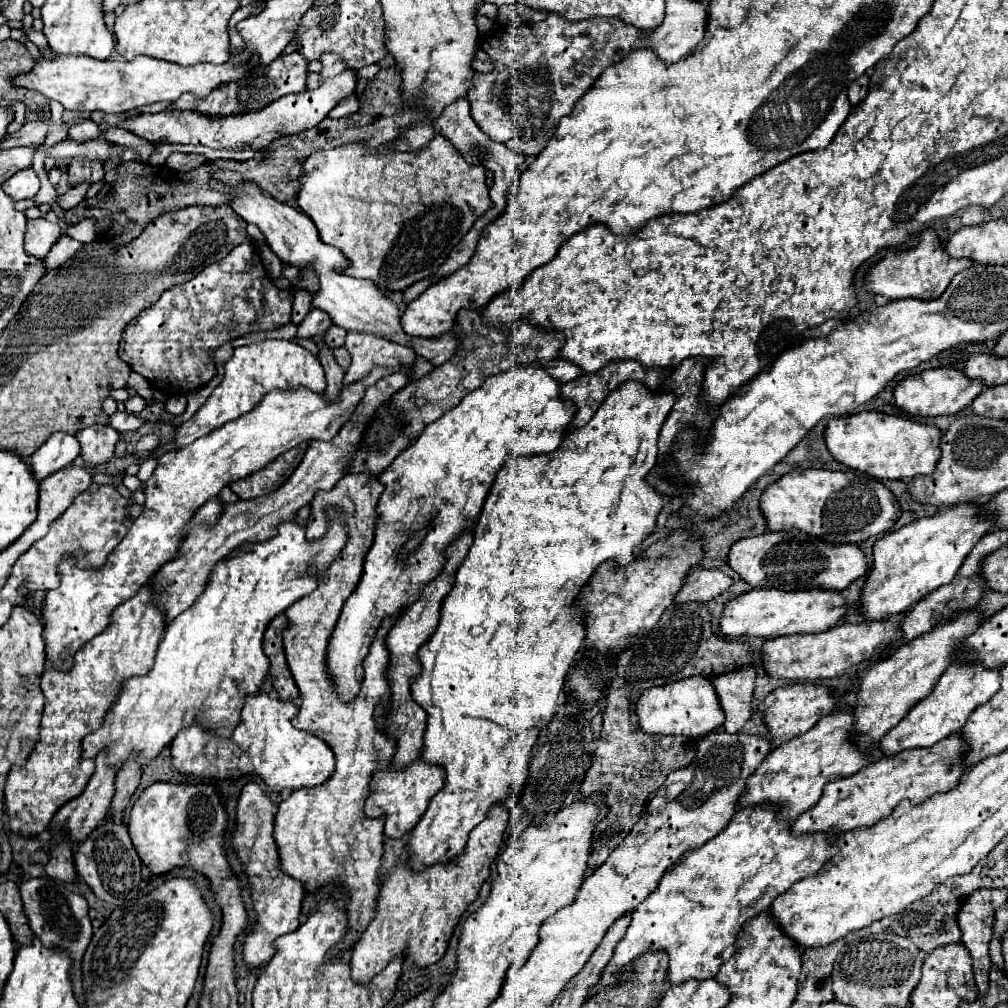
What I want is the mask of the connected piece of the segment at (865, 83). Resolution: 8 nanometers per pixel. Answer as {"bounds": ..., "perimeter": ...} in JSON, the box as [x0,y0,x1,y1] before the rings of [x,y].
{"bounds":[847,74,869,106],"perimeter":[[[863,74],[863,76],[859,76],[855,82],[849,84],[849,92],[847,92],[849,102],[851,102],[853,106],[857,106],[857,104],[867,96],[867,92],[869,92],[869,76]]]}

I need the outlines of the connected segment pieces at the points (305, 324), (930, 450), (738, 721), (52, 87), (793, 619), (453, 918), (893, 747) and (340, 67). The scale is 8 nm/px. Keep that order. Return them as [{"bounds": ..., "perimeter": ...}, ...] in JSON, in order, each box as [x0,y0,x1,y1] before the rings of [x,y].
[{"bounds":[293,308,333,342],"perimeter":[[[313,308],[313,310],[307,314],[307,318],[301,322],[301,326],[299,326],[293,342],[301,340],[301,338],[323,336],[331,326],[333,326],[333,320],[331,320],[327,314],[323,314],[323,312],[319,312],[317,308]]]},{"bounds":[825,412,943,482],"perimeter":[[[859,412],[853,416],[831,418],[825,430],[825,444],[829,452],[835,456],[835,460],[839,460],[841,464],[853,470],[867,472],[869,476],[879,478],[879,480],[905,480],[907,482],[907,480],[913,480],[915,476],[925,476],[935,470],[941,456],[941,448],[939,448],[941,436],[943,432],[933,424],[919,424],[909,418],[891,416],[883,412]]]},{"bounds":[713,668,757,732],"perimeter":[[[741,668],[713,678],[713,686],[725,710],[725,724],[717,730],[739,732],[751,718],[755,678],[757,678],[755,668]]]},{"bounds":[13,50,247,114],"perimeter":[[[231,50],[231,60],[227,64],[223,64],[223,66],[217,66],[217,64],[195,64],[193,68],[189,68],[189,66],[179,66],[179,64],[163,62],[163,60],[149,58],[149,56],[137,56],[135,60],[127,62],[127,60],[95,60],[91,56],[81,56],[81,54],[79,56],[61,56],[61,54],[53,54],[51,52],[51,58],[41,56],[35,62],[33,70],[15,76],[13,84],[21,86],[21,88],[37,90],[37,92],[45,94],[47,98],[61,102],[63,108],[71,110],[71,112],[95,112],[95,110],[99,110],[99,112],[105,112],[105,114],[119,114],[119,112],[131,112],[135,108],[139,108],[139,106],[155,104],[159,100],[177,100],[185,92],[191,92],[191,94],[203,98],[213,88],[217,88],[219,84],[225,84],[225,82],[241,78],[241,74],[247,70],[247,64],[241,64],[241,66],[233,64],[235,56],[239,56],[239,54],[241,52]]]},{"bounds":[719,590,847,636],"perimeter":[[[751,590],[731,600],[719,620],[719,628],[725,636],[791,636],[791,634],[819,634],[831,630],[847,614],[847,600],[837,590],[801,590],[801,592],[783,592],[783,590]]]},{"bounds":[351,806,507,984],"perimeter":[[[493,806],[489,816],[471,830],[465,854],[451,864],[433,864],[423,872],[413,872],[405,860],[399,860],[397,868],[393,868],[383,882],[375,918],[351,952],[351,978],[357,984],[367,984],[395,956],[409,958],[417,968],[427,968],[443,958],[459,918],[467,906],[477,900],[483,882],[491,874],[491,862],[499,852],[507,820],[507,806]]]},{"bounds":[881,662,1001,756],"perimeter":[[[953,662],[941,674],[933,692],[927,698],[923,698],[919,704],[915,704],[907,712],[907,716],[881,738],[881,750],[885,752],[885,756],[895,756],[903,750],[933,746],[945,736],[959,732],[965,726],[971,712],[979,704],[987,702],[999,690],[999,686],[1001,686],[1001,668],[985,668],[981,662],[975,662],[975,664]]]},{"bounds":[321,54,347,78],"perimeter":[[[323,54],[321,62],[323,62],[321,78],[331,78],[335,74],[341,74],[347,68],[347,64],[339,56],[335,56],[335,54]]]}]

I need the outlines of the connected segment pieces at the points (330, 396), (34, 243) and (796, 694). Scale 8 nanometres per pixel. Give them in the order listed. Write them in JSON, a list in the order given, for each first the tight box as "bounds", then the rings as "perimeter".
[{"bounds":[319,342,343,400],"perimeter":[[[319,342],[319,360],[321,360],[321,366],[325,370],[325,376],[327,376],[327,390],[325,390],[325,400],[335,400],[341,392],[341,384],[343,384],[343,368],[335,362],[333,358],[333,350],[327,348],[323,342]]]},{"bounds":[25,218,61,260],"perimeter":[[[45,218],[29,220],[27,222],[27,232],[25,232],[25,252],[29,256],[35,256],[43,260],[49,252],[49,248],[57,242],[61,236],[61,226],[47,222]]]},{"bounds":[765,684,835,746],"perimeter":[[[787,684],[781,686],[777,690],[773,690],[765,700],[765,722],[767,728],[771,730],[771,736],[775,738],[775,746],[805,734],[807,730],[811,730],[821,716],[827,716],[835,710],[835,698],[831,688],[827,686],[815,686],[815,684]]]}]

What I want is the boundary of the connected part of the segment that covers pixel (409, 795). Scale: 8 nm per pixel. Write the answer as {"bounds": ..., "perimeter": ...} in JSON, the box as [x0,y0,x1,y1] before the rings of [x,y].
{"bounds":[365,758,445,838],"perimeter":[[[421,758],[415,764],[411,764],[411,768],[407,768],[405,772],[395,772],[393,768],[387,768],[385,772],[377,772],[371,782],[373,794],[365,802],[365,816],[369,818],[383,816],[385,836],[403,838],[421,820],[421,816],[429,806],[429,800],[443,788],[443,782],[445,782],[443,768],[429,766]]]}

